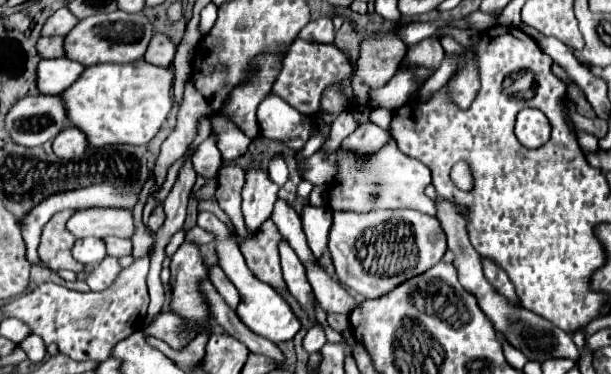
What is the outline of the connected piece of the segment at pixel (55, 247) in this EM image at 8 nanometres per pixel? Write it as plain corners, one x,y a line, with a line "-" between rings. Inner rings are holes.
63,210
63,212
57,212
49,222
47,226
43,228
43,238
41,238
41,248
39,248
39,256
41,256
41,262
45,262
51,270
61,270
61,268
67,268
67,270
73,270
73,272
83,272
85,270
85,264
77,262
73,256
71,256
71,246
75,244
75,236
65,230
65,224
67,220
71,218
71,214
75,214
77,210

